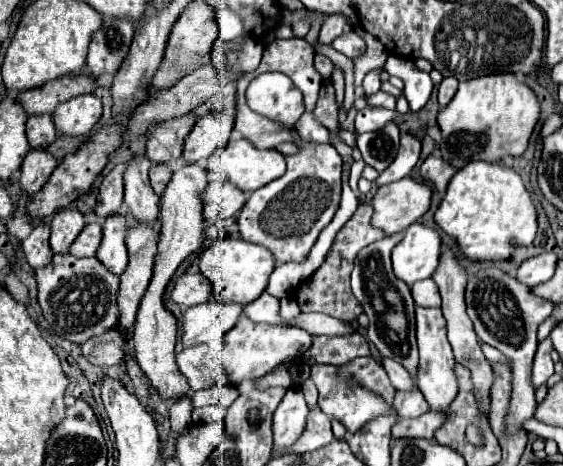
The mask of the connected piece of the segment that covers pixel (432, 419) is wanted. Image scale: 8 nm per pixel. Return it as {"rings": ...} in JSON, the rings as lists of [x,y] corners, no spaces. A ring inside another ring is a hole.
{"rings":[[[429,411],[417,421],[397,421],[393,427],[393,439],[433,439],[433,433],[443,425],[445,417]]]}

